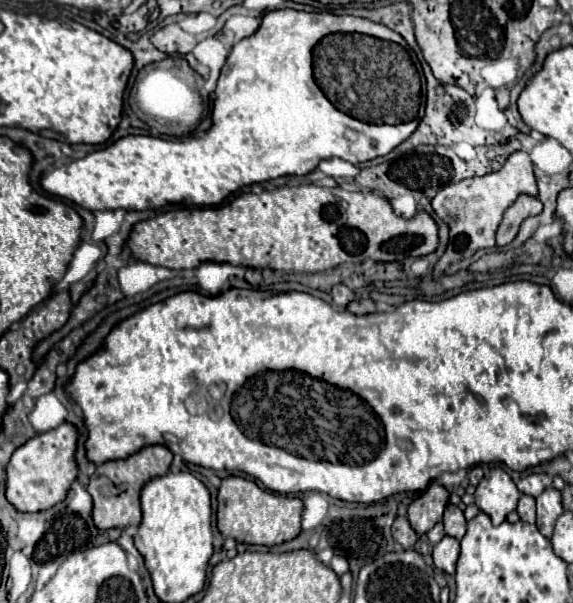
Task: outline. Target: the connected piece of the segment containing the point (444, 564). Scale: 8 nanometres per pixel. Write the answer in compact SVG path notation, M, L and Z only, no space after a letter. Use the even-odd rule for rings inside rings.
M444 536L432 552L434 564L436 568L444 570L446 574L454 574L456 570L456 562L458 562L458 554L460 554L460 542L452 536Z

